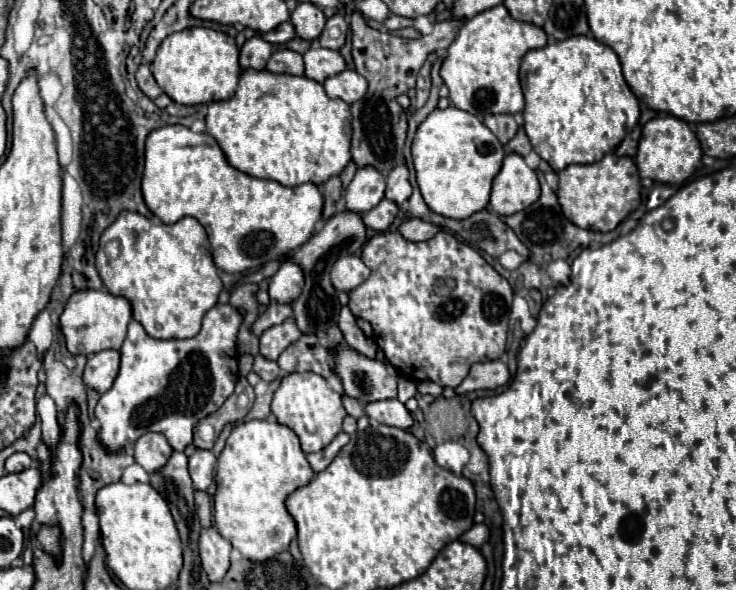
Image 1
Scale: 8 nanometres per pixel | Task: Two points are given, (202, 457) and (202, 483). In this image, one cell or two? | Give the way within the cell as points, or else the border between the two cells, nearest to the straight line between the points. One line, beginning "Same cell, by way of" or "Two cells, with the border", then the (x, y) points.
Same cell, by way of (203, 469)

